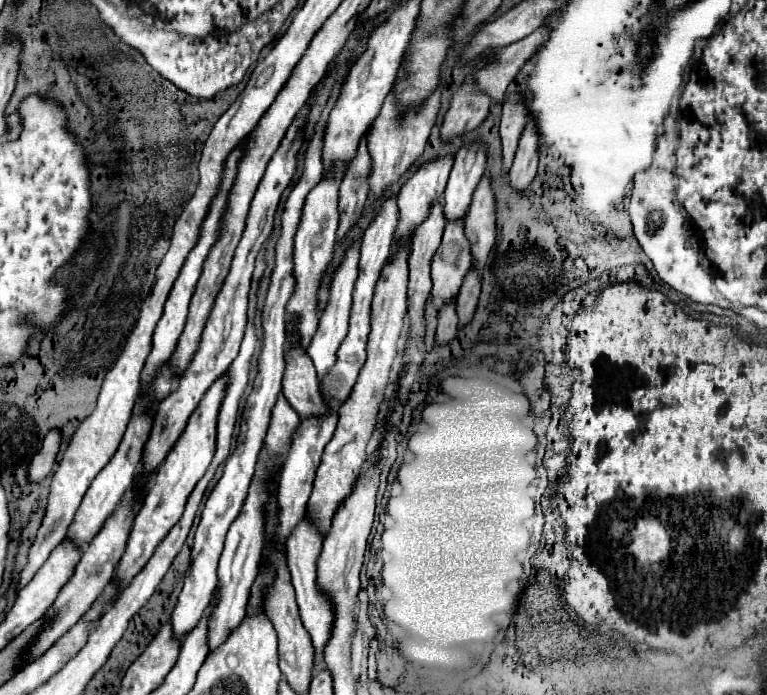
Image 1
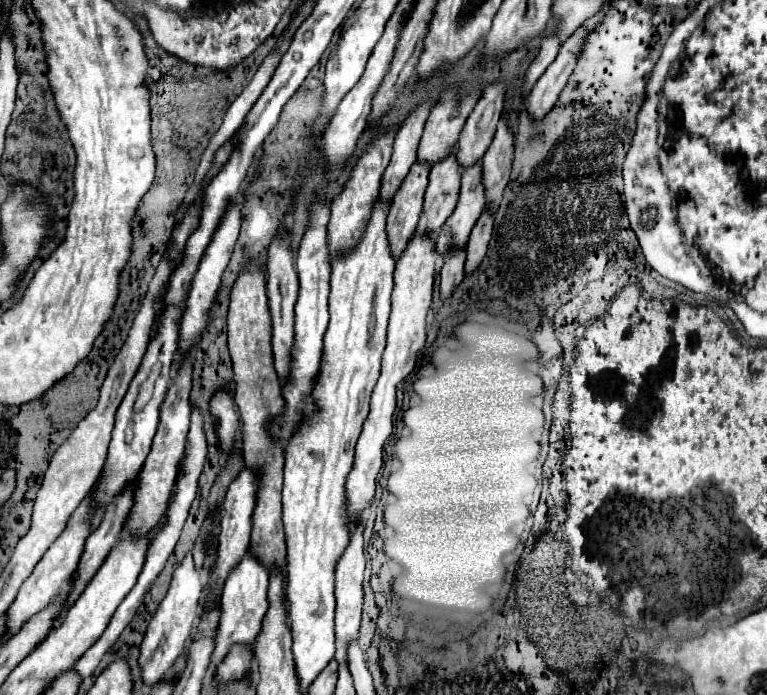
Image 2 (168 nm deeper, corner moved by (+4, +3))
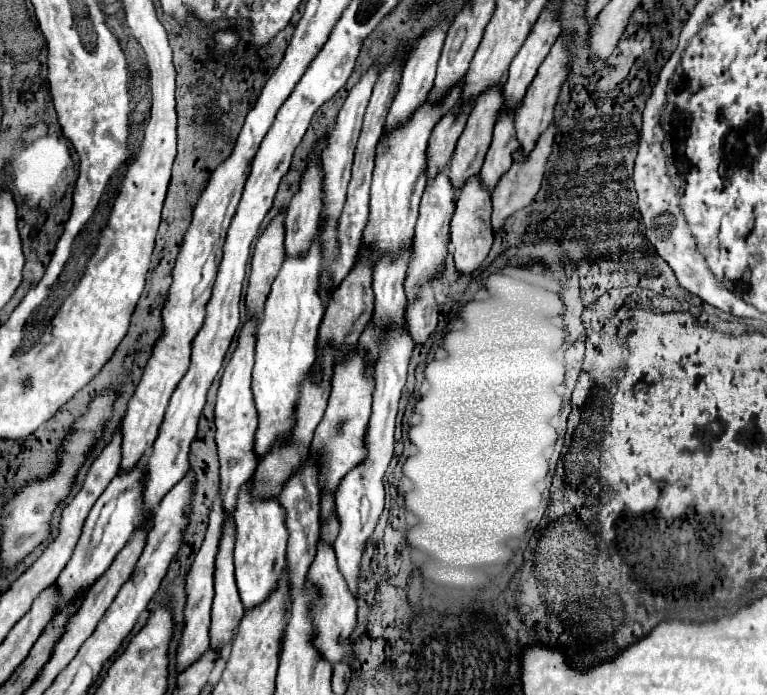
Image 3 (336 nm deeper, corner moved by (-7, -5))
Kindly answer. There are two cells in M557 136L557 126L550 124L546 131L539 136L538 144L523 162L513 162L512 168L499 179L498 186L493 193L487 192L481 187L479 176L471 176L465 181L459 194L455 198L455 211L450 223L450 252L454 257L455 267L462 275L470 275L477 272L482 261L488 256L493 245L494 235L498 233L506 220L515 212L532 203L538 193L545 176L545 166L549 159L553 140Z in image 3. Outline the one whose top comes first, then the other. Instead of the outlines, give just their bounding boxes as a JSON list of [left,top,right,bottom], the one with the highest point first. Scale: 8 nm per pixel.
[[491,124,557,234],[450,176,494,275]]

